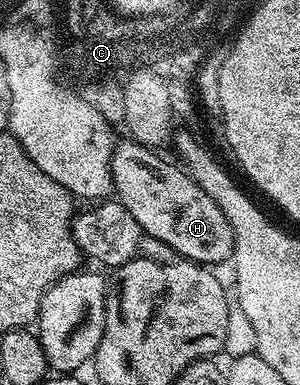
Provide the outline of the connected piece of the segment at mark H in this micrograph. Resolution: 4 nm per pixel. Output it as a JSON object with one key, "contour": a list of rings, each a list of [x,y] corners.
{"contour":[[[125,138],[122,144],[118,143],[110,158],[110,174],[113,178],[113,192],[122,206],[131,210],[131,218],[139,222],[142,233],[151,238],[159,238],[167,246],[173,248],[178,257],[191,260],[202,266],[217,266],[230,259],[233,255],[233,231],[229,225],[227,214],[219,210],[219,206],[205,191],[200,188],[184,167],[176,168],[168,164],[154,149],[138,144],[132,138]]]}

